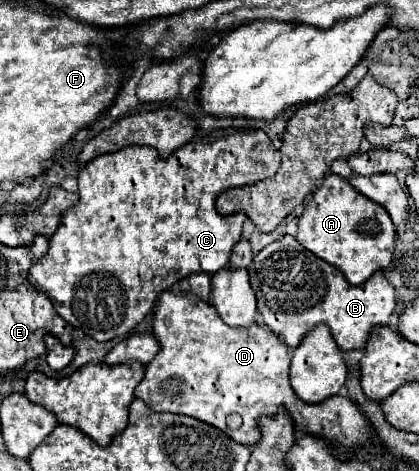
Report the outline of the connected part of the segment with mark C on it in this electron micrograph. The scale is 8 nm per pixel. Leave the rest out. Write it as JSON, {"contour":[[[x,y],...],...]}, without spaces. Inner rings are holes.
{"contour":[[[264,131],[228,135],[220,139],[196,139],[170,157],[158,157],[152,147],[124,147],[116,153],[88,161],[78,175],[80,201],[62,215],[62,223],[50,237],[48,253],[38,259],[28,281],[48,295],[56,313],[72,327],[82,329],[96,341],[110,341],[128,335],[154,307],[158,293],[170,289],[192,273],[216,273],[228,265],[232,247],[240,241],[246,215],[242,212],[224,217],[216,211],[216,197],[228,187],[242,187],[264,181],[278,171],[278,149]]]}

